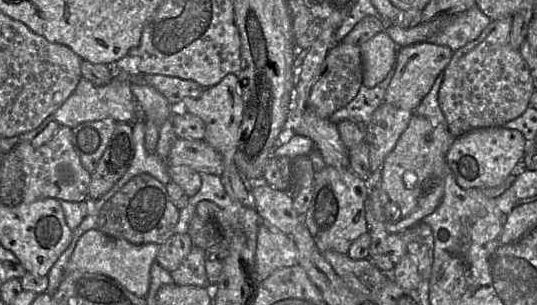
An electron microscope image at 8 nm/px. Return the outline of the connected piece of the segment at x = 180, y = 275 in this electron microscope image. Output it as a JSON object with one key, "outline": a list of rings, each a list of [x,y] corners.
{"outline":[[[193,246],[179,268],[170,272],[175,284],[180,286],[207,287],[208,278],[205,269],[206,250]]]}

